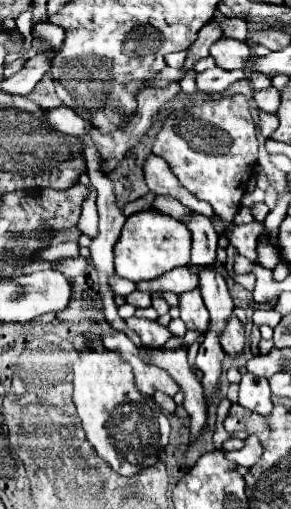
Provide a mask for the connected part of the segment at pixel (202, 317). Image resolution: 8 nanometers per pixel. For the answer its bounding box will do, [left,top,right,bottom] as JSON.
[179,289,209,333]

